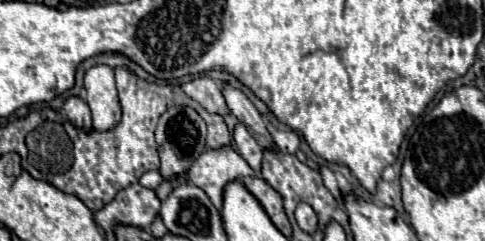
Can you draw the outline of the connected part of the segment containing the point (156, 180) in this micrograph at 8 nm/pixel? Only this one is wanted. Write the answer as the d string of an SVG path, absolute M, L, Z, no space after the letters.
M152 170L152 172L146 172L142 178L140 178L140 184L146 186L146 188L158 188L162 184L164 176L158 172L158 170Z

